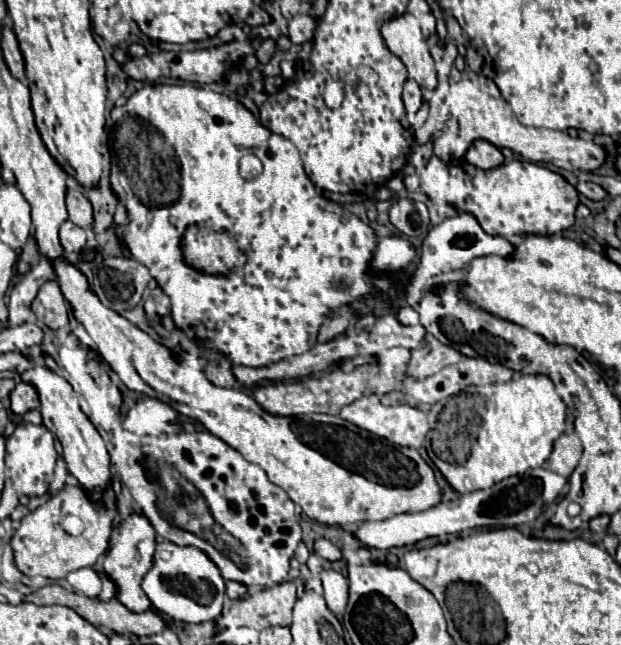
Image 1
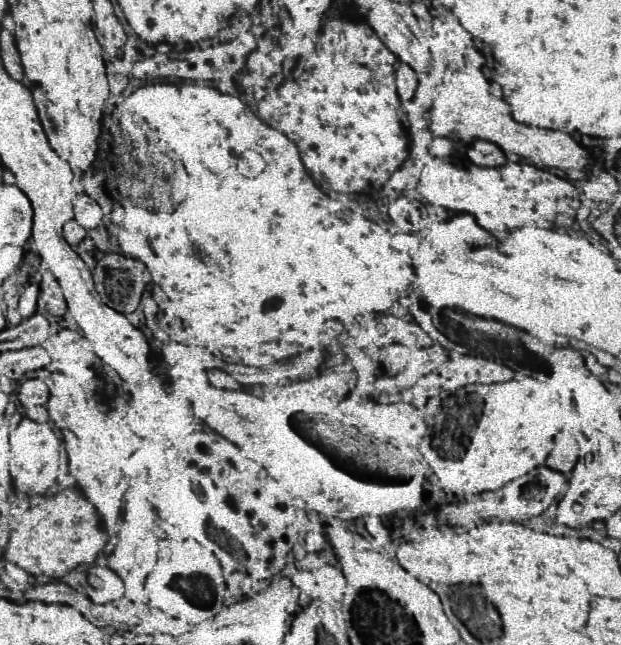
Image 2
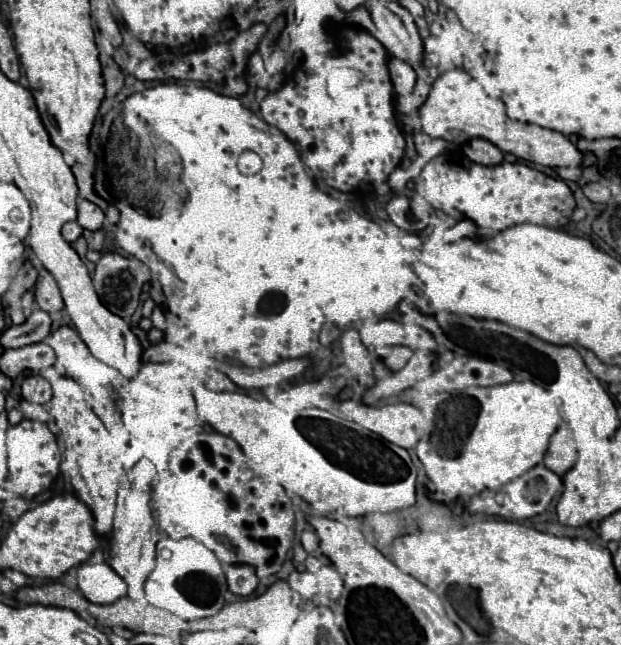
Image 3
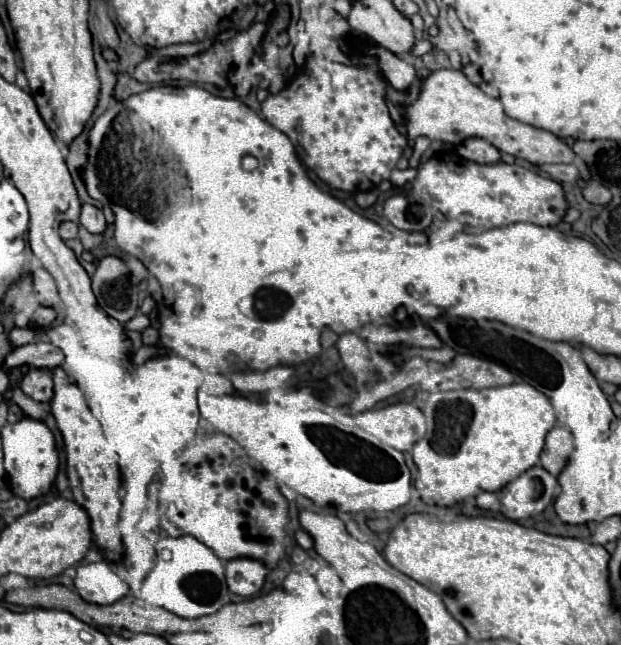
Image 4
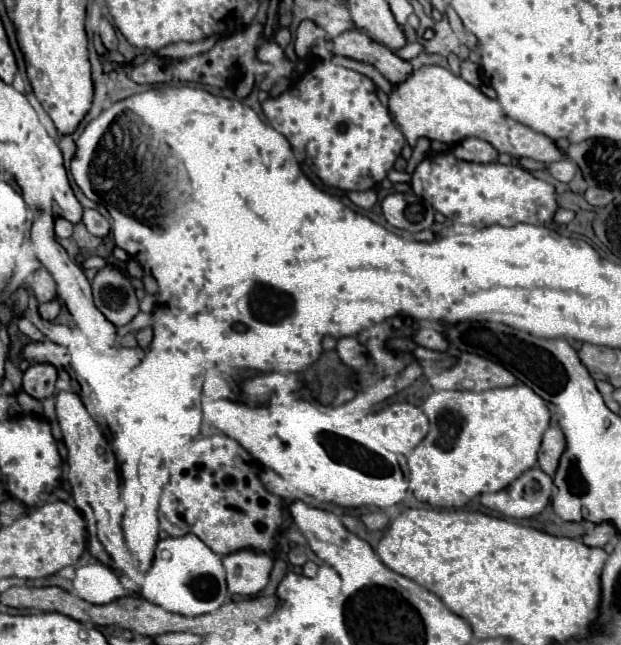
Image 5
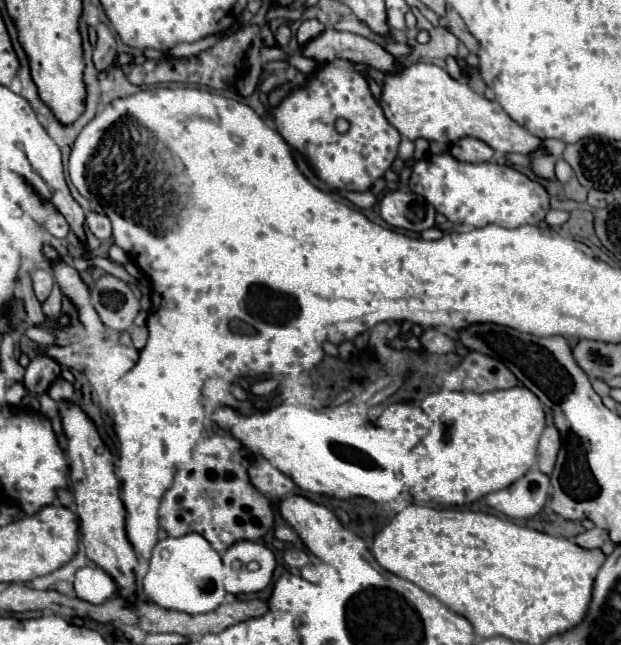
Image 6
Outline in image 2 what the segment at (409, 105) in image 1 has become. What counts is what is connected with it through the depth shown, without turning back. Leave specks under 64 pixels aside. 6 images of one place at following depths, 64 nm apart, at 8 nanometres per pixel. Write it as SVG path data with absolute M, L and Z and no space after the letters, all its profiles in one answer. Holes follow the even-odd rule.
M400 64L398 72L396 72L396 78L398 78L396 80L396 84L398 84L398 96L402 98L402 102L414 100L414 92L416 92L416 84L418 84L414 72L408 66Z

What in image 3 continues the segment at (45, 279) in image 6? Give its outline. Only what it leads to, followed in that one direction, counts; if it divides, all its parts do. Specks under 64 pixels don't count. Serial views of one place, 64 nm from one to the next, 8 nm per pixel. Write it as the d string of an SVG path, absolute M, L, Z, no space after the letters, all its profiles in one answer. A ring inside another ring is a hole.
M40 270L38 282L34 286L34 296L36 296L36 304L44 310L44 308L56 308L62 310L62 296L58 290L56 280L52 278L52 274L48 270Z

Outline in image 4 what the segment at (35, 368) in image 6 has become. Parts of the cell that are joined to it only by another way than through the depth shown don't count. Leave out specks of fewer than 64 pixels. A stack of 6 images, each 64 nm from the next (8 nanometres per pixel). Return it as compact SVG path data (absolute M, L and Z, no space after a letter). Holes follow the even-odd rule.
M30 370L22 380L22 392L36 402L50 402L52 392L52 376L46 370Z

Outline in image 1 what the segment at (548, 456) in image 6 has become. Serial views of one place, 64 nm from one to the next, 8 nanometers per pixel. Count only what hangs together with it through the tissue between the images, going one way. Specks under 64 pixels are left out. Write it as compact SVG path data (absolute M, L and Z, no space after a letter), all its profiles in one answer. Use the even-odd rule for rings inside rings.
M562 434L556 440L556 446L554 446L550 458L546 460L544 468L554 470L554 472L568 478L574 472L580 456L582 456L582 444L580 444L578 436L576 434Z

